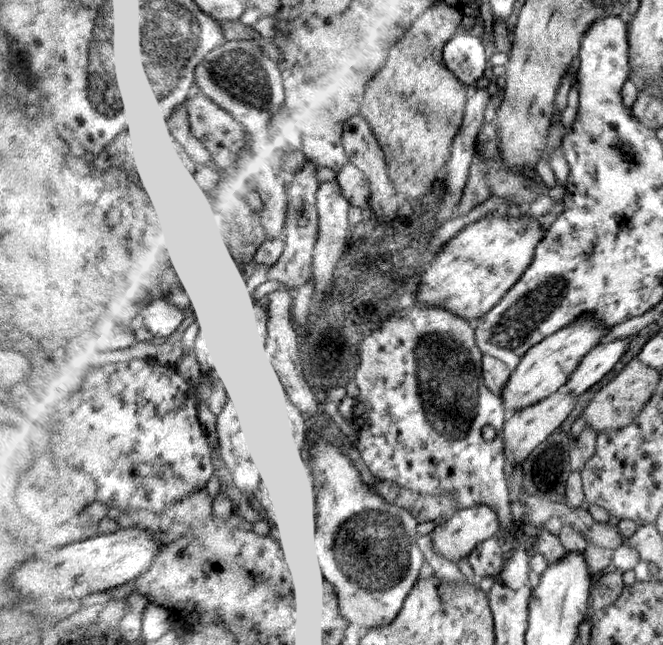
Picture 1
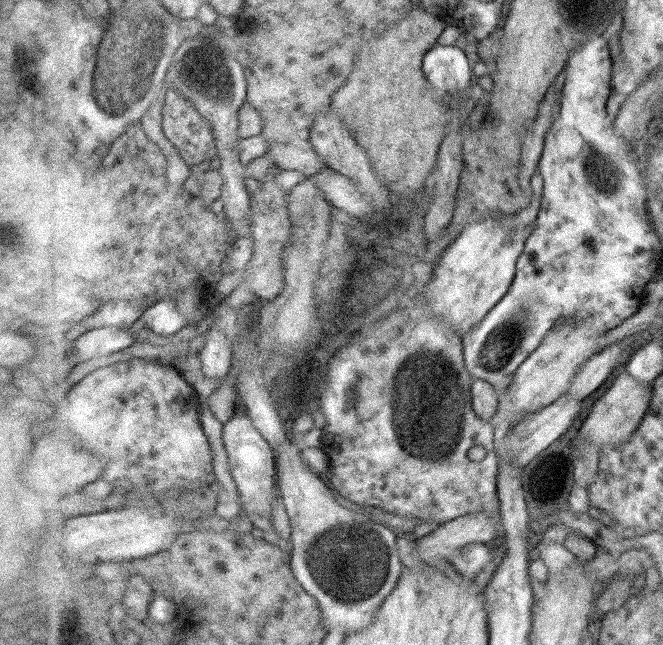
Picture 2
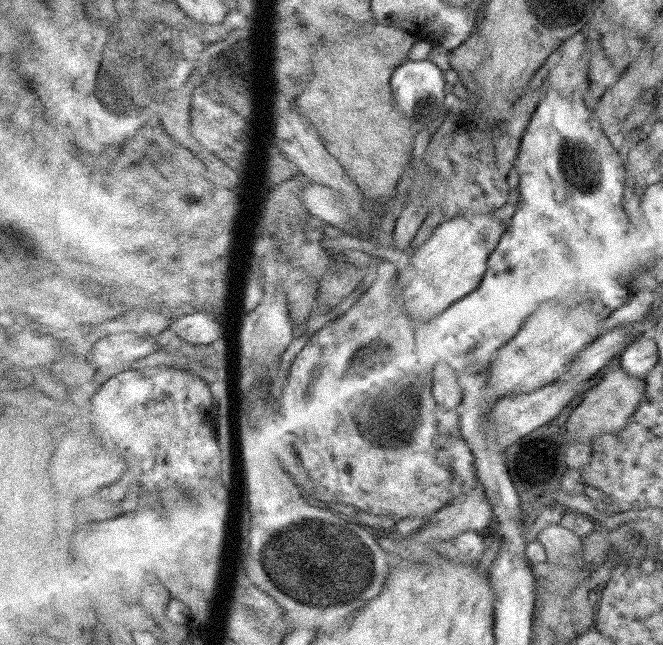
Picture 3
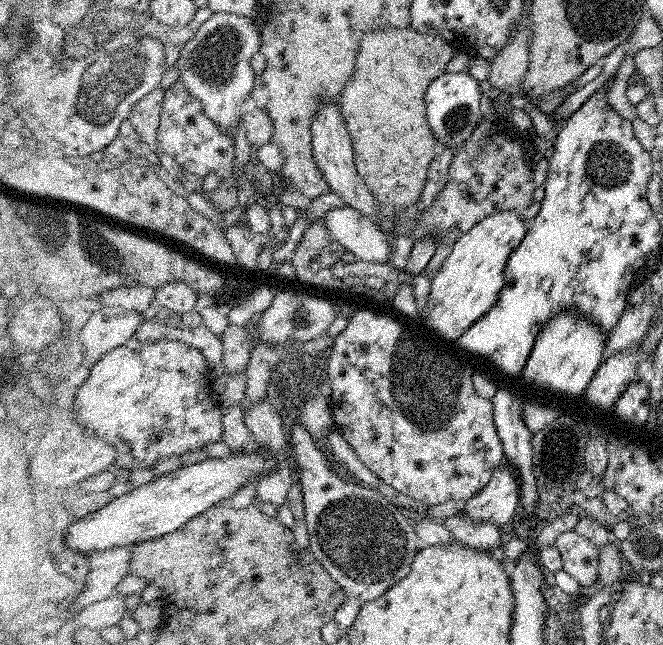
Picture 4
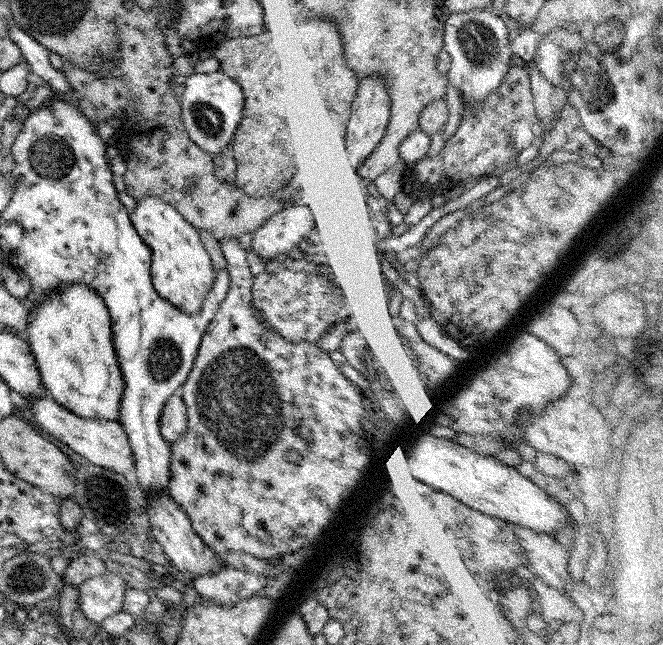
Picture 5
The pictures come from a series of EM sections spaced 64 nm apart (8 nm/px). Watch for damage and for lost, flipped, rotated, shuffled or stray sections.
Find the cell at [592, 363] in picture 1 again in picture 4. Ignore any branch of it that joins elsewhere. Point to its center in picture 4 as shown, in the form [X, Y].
[612, 379]

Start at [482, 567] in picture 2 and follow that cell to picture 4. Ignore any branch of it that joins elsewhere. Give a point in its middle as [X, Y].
[487, 538]

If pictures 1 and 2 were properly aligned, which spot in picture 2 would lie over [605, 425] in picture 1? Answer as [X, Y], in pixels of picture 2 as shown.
[609, 432]

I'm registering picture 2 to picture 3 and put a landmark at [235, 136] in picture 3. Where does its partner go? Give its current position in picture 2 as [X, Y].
[193, 129]

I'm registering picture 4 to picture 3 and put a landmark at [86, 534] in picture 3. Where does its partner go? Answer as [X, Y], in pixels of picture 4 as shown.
[67, 529]

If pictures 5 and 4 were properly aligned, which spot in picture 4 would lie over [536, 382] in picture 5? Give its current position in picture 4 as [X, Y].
[113, 397]

